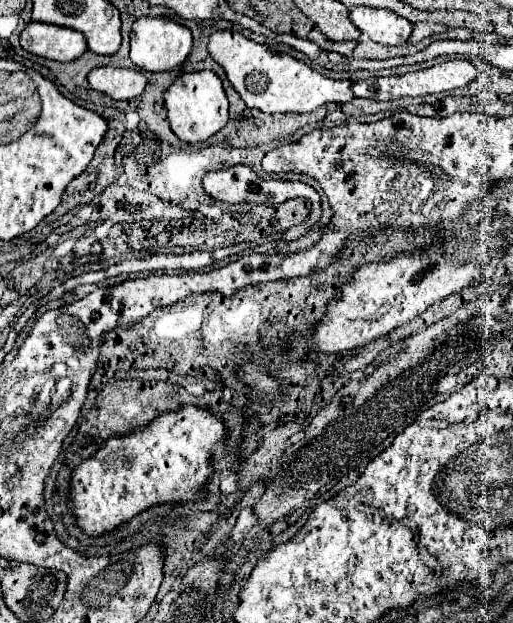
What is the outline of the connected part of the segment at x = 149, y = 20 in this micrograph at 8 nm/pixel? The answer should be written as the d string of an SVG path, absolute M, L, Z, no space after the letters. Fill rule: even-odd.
M141 16L133 22L131 26L131 52L129 58L131 62L141 68L141 70L149 70L149 72L161 72L161 70L173 70L175 66L183 64L183 60L189 56L191 52L191 30L183 24L177 24L171 18L165 16Z

